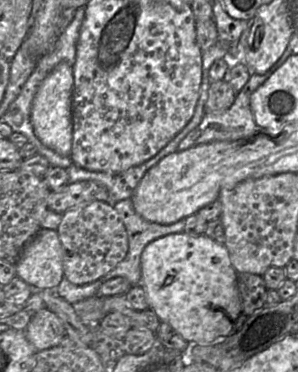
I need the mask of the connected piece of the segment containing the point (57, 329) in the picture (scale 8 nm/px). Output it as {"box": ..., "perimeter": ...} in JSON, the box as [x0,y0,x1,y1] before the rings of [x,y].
{"box":[25,307,66,352],"perimeter":[[[47,307],[33,316],[25,334],[37,352],[57,346],[66,337],[60,317]]]}

